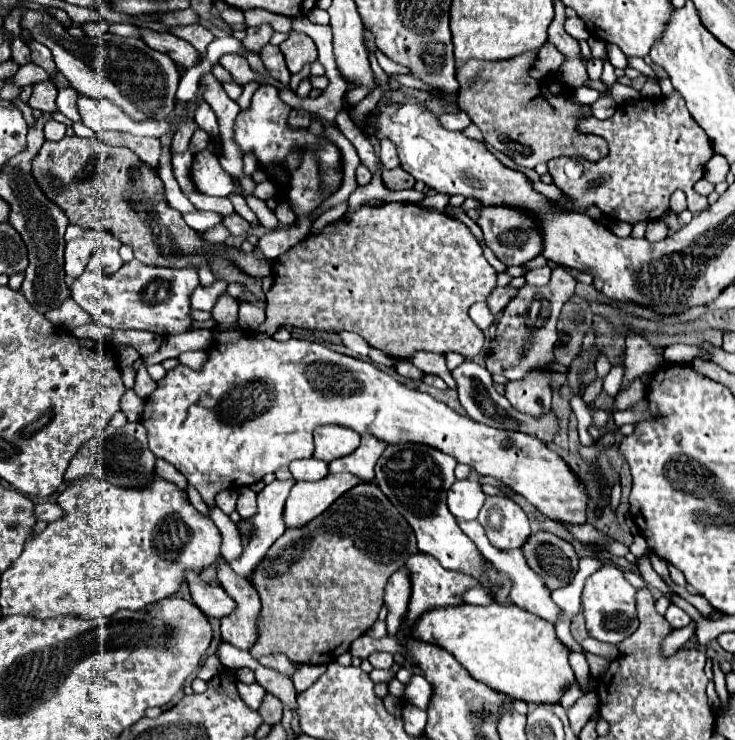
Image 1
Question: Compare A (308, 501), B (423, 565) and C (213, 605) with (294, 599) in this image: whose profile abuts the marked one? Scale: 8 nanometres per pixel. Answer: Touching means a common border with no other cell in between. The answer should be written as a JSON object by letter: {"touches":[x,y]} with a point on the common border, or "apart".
{"A":{"touches":[325,509]},"B":{"touches":[410,556]},"C":"apart"}

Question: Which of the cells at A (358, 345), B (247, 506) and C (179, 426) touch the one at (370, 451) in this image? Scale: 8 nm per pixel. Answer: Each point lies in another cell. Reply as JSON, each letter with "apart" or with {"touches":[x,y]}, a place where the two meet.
{"A":"apart","B":"apart","C":{"touches":[376,437]}}

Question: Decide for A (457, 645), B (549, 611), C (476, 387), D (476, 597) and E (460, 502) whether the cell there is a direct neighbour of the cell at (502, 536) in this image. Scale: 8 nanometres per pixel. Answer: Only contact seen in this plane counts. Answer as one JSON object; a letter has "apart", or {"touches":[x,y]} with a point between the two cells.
{"A":"apart","B":{"touches":[492,544]},"C":"apart","D":"apart","E":{"touches":[482,506]}}

